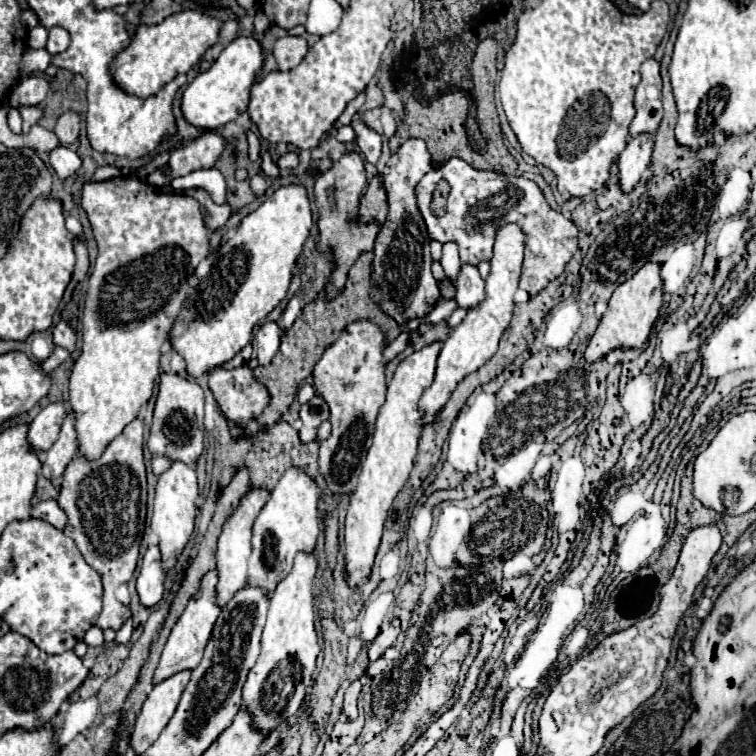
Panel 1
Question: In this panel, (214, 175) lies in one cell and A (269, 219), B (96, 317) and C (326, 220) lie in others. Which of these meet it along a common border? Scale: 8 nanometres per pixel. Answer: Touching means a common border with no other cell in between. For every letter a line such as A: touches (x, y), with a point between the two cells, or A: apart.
A: apart
B: touches (174, 191)
C: apart

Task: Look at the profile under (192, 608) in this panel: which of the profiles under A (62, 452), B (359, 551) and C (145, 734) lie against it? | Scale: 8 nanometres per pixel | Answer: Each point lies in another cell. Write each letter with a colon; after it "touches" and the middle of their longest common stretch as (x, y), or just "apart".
A: apart
B: apart
C: touches (171, 675)

